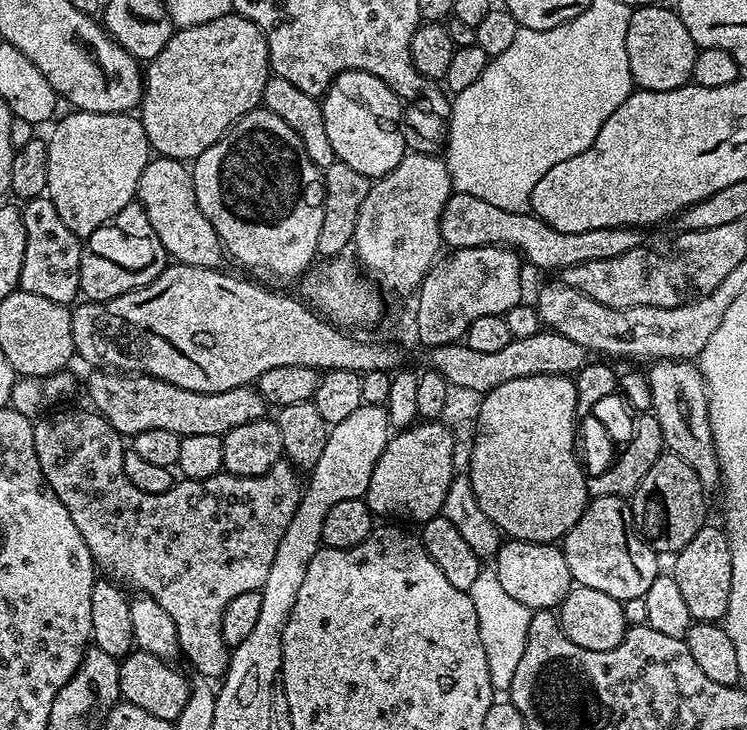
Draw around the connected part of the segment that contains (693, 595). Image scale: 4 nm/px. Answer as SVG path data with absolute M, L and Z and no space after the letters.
M712 522L705 523L704 527L682 546L682 550L675 553L676 560L670 568L670 574L674 582L678 582L678 591L686 602L686 610L690 610L693 621L696 622L720 622L726 614L726 606L730 606L730 542L723 527L712 525Z

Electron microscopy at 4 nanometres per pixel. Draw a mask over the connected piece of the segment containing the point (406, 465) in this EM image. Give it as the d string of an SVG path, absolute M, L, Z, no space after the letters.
M416 422L413 428L391 437L382 450L378 462L374 466L374 474L370 474L368 487L368 509L377 517L397 516L400 520L417 520L417 525L423 526L426 521L441 515L441 508L446 502L446 494L454 477L452 458L453 438L451 430L441 422Z

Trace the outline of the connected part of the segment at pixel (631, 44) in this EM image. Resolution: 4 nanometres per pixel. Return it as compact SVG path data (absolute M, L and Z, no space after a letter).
M650 2L641 8L633 7L630 26L626 26L626 58L630 58L632 83L637 89L646 92L665 92L683 88L692 79L697 51L698 45L694 42L694 38L690 38L690 30L686 30L675 7L663 8L656 2Z

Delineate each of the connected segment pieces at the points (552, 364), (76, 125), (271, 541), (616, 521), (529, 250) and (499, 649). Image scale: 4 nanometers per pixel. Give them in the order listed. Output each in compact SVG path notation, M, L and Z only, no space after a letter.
M542 330L538 334L532 334L530 338L513 339L510 342L510 346L505 346L503 350L487 352L487 354L478 350L470 350L470 346L466 346L463 342L438 344L435 347L429 347L424 353L426 353L424 360L428 363L425 365L431 371L442 374L442 378L446 378L446 382L449 385L466 387L477 394L494 390L494 386L502 386L502 382L514 382L514 378L530 378L538 374L546 374L547 376L575 374L590 360L590 353L582 346L578 346L578 342L570 342L570 338L551 330Z
M69 111L69 116L61 115L55 121L56 129L52 136L47 137L48 142L48 191L47 196L54 202L54 210L70 226L73 234L87 238L94 234L102 225L109 224L118 210L136 200L138 178L142 178L142 170L146 170L150 159L150 149L146 130L142 126L139 115L127 112L82 112Z
M56 410L51 414L41 415L33 423L34 450L38 454L38 466L42 466L42 474L46 478L46 482L54 490L58 502L62 502L62 506L66 506L66 510L70 510L70 518L74 518L74 526L78 526L78 534L82 534L97 569L105 577L115 578L120 582L128 579L136 587L137 593L154 598L154 602L158 602L158 606L162 606L162 610L166 610L166 614L170 614L170 618L174 618L174 626L178 630L180 651L183 659L188 659L196 667L195 675L213 682L219 681L228 671L230 655L228 643L222 638L222 614L226 614L226 606L230 602L234 602L234 598L238 598L238 594L259 592L264 587L266 574L270 574L270 565L274 562L274 554L278 554L278 542L282 542L282 534L286 534L286 526L290 526L290 518L294 518L294 510L298 510L300 505L302 480L301 477L300 480L296 477L299 476L297 469L293 468L287 459L281 458L277 464L270 466L270 470L266 474L261 476L235 476L221 470L218 475L205 480L180 478L173 483L170 490L166 490L162 494L146 494L146 490L138 490L138 486L133 486L130 478L126 478L124 473L125 441L120 433L114 430L114 426L110 426L110 422L106 422L104 416L95 410L87 410L88 412L60 411Z
M598 496L589 499L582 518L565 534L562 547L566 566L579 587L602 590L621 602L644 596L658 575L658 554L640 535L632 517L631 503L622 496Z
M453 191L440 215L440 239L449 249L464 247L502 246L520 254L527 263L552 272L573 268L586 262L598 262L602 258L618 258L645 243L645 233L639 228L603 228L563 232L554 230L535 214L527 211L502 210L471 194Z
M492 566L480 571L468 597L474 602L474 610L478 614L478 634L482 634L482 650L486 650L490 682L497 693L507 693L510 682L514 682L514 670L518 670L522 650L526 650L526 634L530 630L533 609L522 606L522 602L518 602L504 589Z

